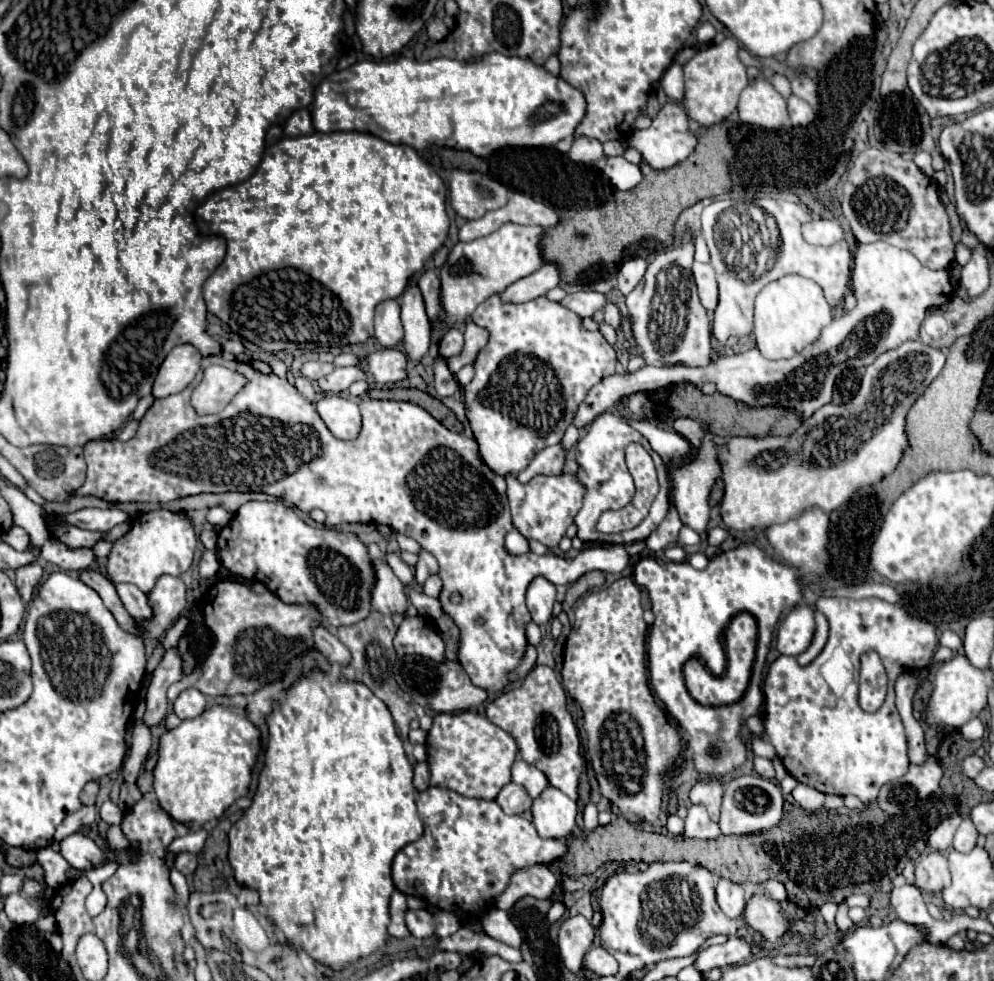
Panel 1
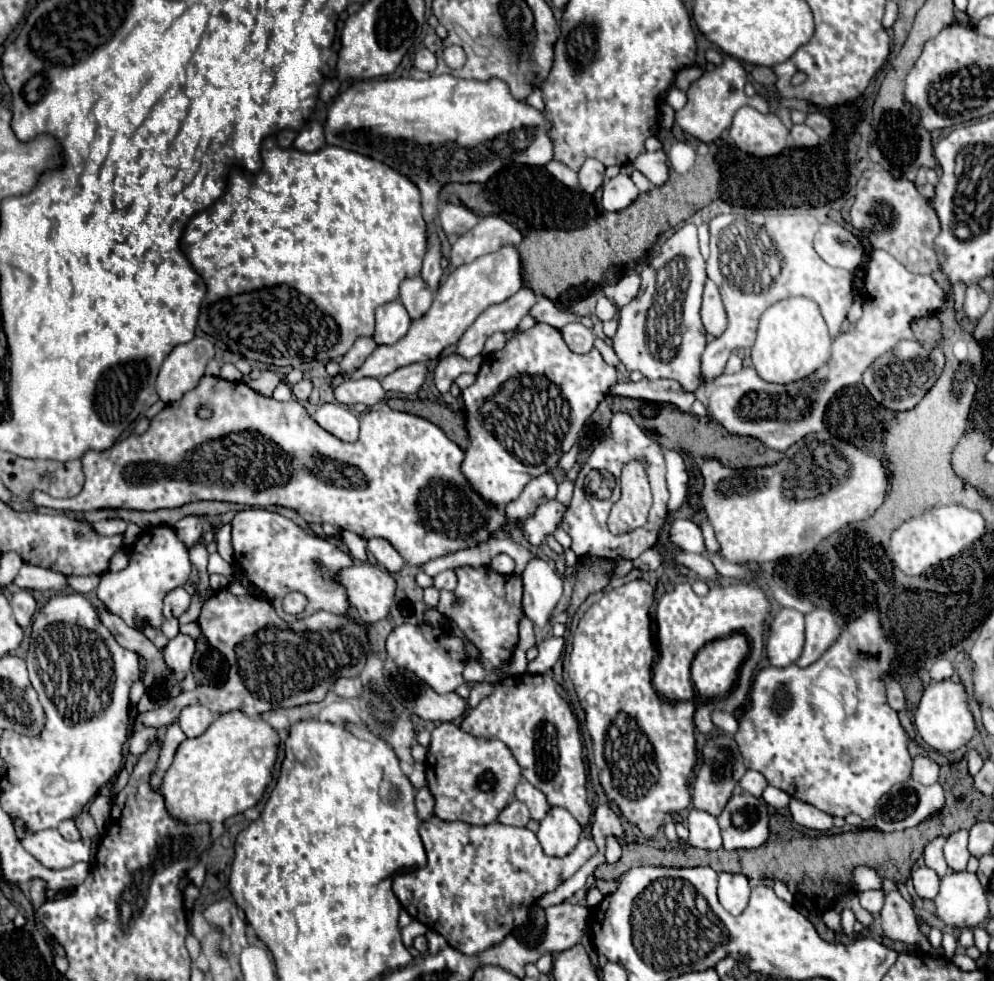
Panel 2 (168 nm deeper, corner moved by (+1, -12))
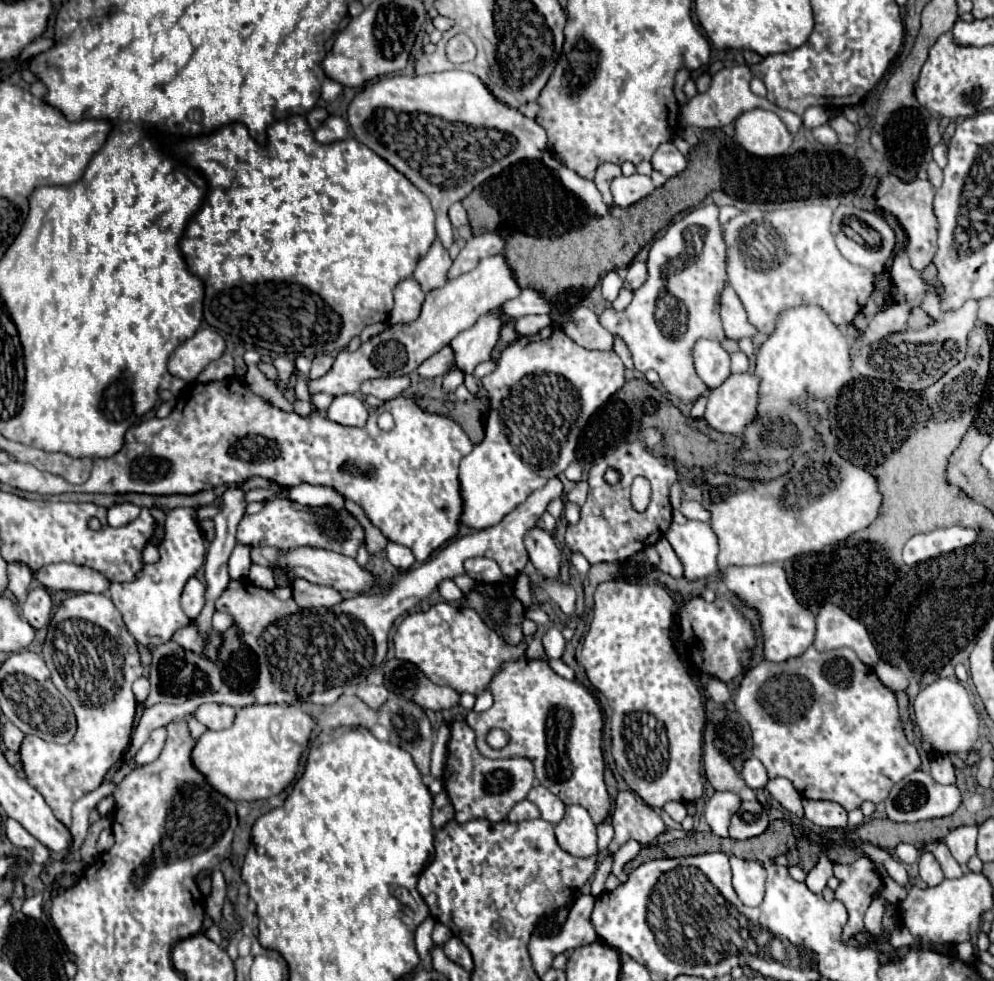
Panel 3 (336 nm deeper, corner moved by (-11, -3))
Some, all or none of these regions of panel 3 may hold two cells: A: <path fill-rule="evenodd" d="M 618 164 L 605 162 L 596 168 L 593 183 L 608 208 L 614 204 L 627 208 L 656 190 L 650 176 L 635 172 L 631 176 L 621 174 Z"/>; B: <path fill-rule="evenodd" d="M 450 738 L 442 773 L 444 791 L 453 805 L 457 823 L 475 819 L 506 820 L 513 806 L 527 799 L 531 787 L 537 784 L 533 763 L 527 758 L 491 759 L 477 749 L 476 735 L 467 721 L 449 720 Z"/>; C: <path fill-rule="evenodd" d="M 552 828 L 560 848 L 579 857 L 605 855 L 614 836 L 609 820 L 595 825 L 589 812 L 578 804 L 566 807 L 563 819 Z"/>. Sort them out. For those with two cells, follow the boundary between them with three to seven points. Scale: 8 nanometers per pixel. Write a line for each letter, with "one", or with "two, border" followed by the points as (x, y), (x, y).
A: two, border (622, 175), (617, 176), (609, 186), (614, 203)
B: one
C: two, border (597, 825), (597, 852), (599, 854)

